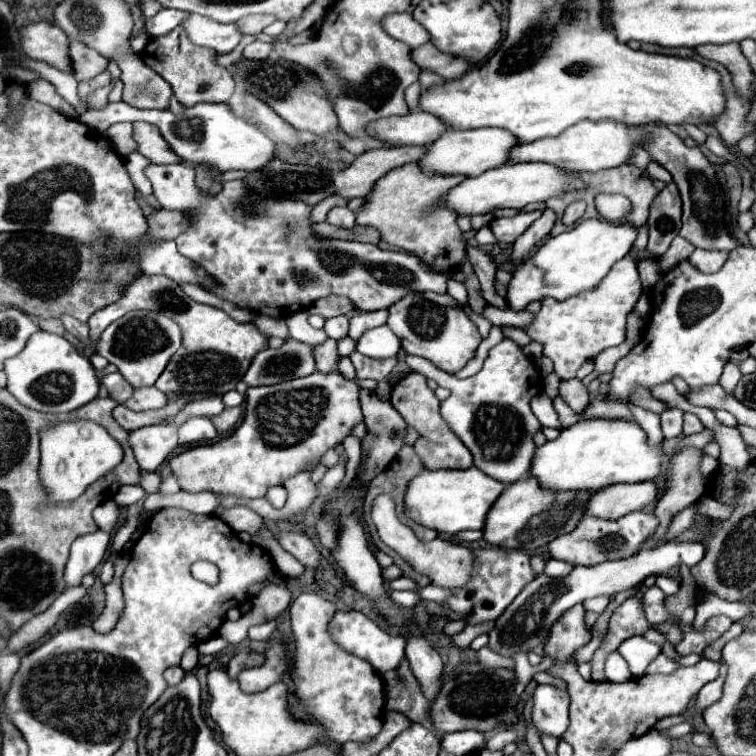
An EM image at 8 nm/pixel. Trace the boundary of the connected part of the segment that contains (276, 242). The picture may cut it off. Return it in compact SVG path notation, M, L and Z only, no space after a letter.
M150 164L146 166L148 180L152 182L154 196L162 208L184 210L192 214L192 226L176 238L178 250L182 256L200 264L214 280L216 290L212 294L234 302L240 308L248 308L258 314L284 318L302 308L310 308L316 300L326 296L346 296L354 308L362 312L374 312L390 308L400 298L412 292L446 292L448 278L444 274L424 270L422 262L406 252L380 250L374 244L346 242L346 240L328 240L310 232L310 206L300 200L272 200L260 198L244 188L240 180L226 182L222 192L216 196L202 194L194 186L194 168L188 164Z

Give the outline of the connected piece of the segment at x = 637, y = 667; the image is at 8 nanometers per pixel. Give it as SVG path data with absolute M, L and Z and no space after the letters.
M632 636L618 646L618 652L628 662L630 672L638 678L644 674L646 666L660 654L660 646L644 640L642 636Z

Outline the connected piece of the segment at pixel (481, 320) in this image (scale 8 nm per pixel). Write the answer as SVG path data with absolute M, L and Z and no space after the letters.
M464 304L464 311L468 314L470 319L476 324L478 331L483 339L488 337L492 324L482 315L474 313L468 304Z

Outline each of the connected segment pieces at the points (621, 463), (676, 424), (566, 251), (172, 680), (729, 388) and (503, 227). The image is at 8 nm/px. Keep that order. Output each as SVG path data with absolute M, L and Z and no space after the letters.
M582 420L560 430L556 440L536 448L528 476L536 478L548 490L600 490L604 484L616 484L608 480L610 476L622 476L622 482L644 482L644 476L650 476L650 480L656 478L660 468L662 446L648 446L646 434L636 422Z
M678 408L664 410L660 414L660 420L662 420L664 438L678 438L678 436L682 436L682 410L678 410Z
M582 220L574 230L552 236L538 248L538 252L520 262L508 284L506 302L512 310L524 310L530 302L542 298L564 300L584 290L596 288L608 274L614 262L624 258L636 240L636 228L630 224L614 224L608 220Z
M172 666L172 668L168 668L166 672L164 672L164 678L166 678L166 682L168 682L168 686L176 686L182 678L184 678L184 670L180 668L180 666Z
M728 362L728 364L724 366L724 372L722 372L722 376L720 376L720 386L726 390L726 394L732 394L732 392L734 392L740 376L742 376L742 374L740 374L740 370L738 370L738 364Z
M534 210L534 212L522 212L518 216L512 218L496 218L490 222L490 228L496 236L498 242L514 242L536 218L540 218L542 210Z

